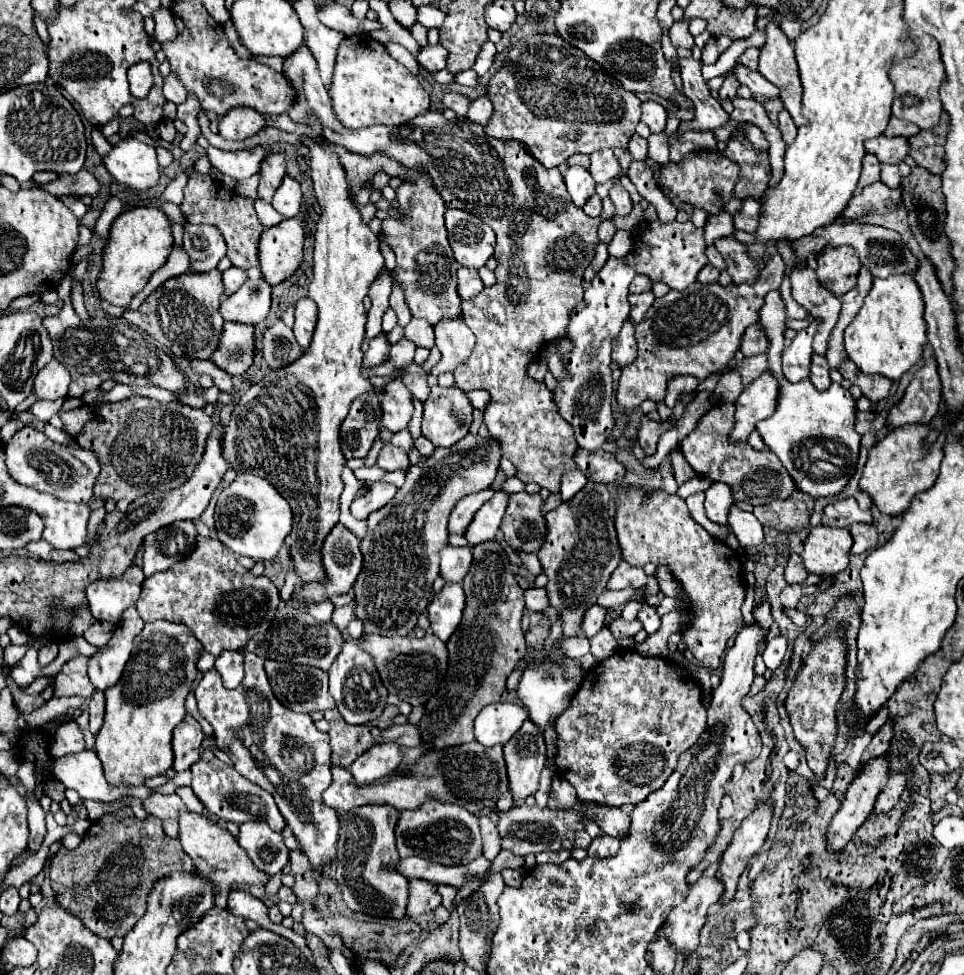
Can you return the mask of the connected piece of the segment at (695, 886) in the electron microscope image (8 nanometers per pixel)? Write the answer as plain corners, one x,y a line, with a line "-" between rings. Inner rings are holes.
700,877
690,885
688,897
668,913
662,925
662,935
674,951
682,953
686,959
696,951
700,929
706,923
706,913
710,905
720,901
720,895
722,883
716,877

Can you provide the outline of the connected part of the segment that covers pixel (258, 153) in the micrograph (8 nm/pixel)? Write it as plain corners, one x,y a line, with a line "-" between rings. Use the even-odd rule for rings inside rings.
204,143
208,161
214,169
218,169
222,175
228,175
232,179
248,179
258,173
258,165
262,163
262,157
266,157
266,149
246,149
246,151
222,151
208,143

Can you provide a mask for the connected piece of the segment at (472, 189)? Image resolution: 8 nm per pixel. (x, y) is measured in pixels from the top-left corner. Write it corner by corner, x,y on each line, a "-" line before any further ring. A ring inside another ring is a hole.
302,45
284,57
284,73
298,93
288,111
294,123
306,125
306,117
316,115
328,141
352,153
370,155
382,149
404,165
420,167
430,175
446,207
474,213
494,229
494,259
498,261
494,269
496,283
484,287
478,297
462,303
462,319
476,335
476,345
468,361
454,369
454,381
462,391
486,389
492,395
484,423
490,437
498,441
502,457
514,463
516,477
524,483
534,481
550,493
558,493
562,475
576,469
572,455
578,445
572,425
556,411
552,391
544,383
526,377
526,367
550,339
564,333
570,309
582,301
582,273
594,259
598,225
570,201
558,169
538,165
522,145
506,145
504,141
486,137
482,125
470,123
468,119
448,121
442,113
428,111
398,127
374,125
346,129
334,119
318,63
308,47

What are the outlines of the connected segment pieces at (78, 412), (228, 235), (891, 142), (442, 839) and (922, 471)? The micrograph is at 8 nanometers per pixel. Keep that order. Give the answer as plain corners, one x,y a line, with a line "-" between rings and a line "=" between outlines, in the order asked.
80,407
80,409
74,409
74,411
62,413
62,421
64,421
64,431
66,431
68,435
76,437
76,435
78,435
78,433
82,431
84,423
92,421
94,417
96,417
96,415
94,415
94,411
90,411
88,407
=
186,169
190,173
188,185
184,187
184,201
180,205
184,217
188,223
208,223
222,231
226,245
228,245
228,257
236,267
248,269
258,267
258,237
264,231
260,225
254,203
250,199
240,197
236,191
226,191
222,183
214,181
210,175
200,175
194,169
=
880,135
880,137
874,137
874,139
866,141
864,147
866,147
868,153
876,155
880,163
900,163
908,155
906,137
=
426,799
422,809
402,811
402,817
396,825
396,847
400,857
422,857
438,865
468,865
482,855
482,839
478,817
462,809
460,805
442,805
440,801
=
936,415
930,425
904,425
890,431
882,441
878,441
870,453
868,461
864,465
864,473
858,481
860,489
870,495
872,503
878,507
880,513
886,515
902,515
916,493
926,491
934,485
940,471
940,461
944,457
942,453
942,433
934,445
924,445
924,437
930,427
942,429
942,417

